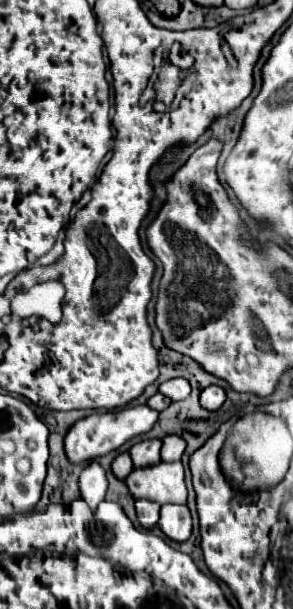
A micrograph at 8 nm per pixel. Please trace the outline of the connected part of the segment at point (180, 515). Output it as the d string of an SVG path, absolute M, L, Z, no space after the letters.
M164 504L160 510L160 522L158 526L162 528L162 532L176 540L176 542L184 542L190 538L192 532L192 516L188 506L180 506L180 504Z

